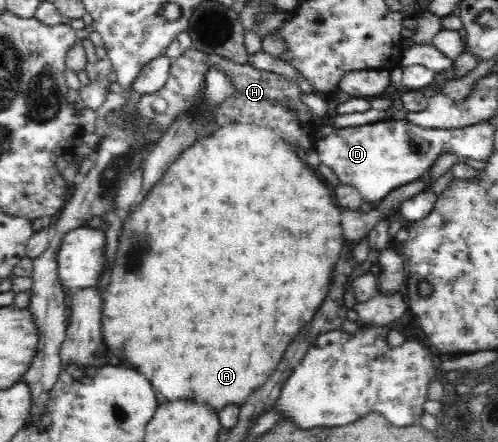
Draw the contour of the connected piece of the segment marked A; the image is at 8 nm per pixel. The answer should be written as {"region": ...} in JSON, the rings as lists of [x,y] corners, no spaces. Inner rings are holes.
{"region":[[[230,122],[226,126],[222,126],[212,131],[210,138],[200,137],[198,142],[194,142],[188,150],[184,150],[180,157],[172,163],[172,166],[165,172],[164,177],[149,191],[149,194],[144,198],[141,204],[132,206],[128,211],[128,216],[123,222],[121,228],[121,236],[119,239],[120,246],[118,246],[118,252],[116,252],[116,264],[112,268],[112,276],[110,276],[110,286],[106,288],[104,292],[104,312],[102,312],[102,336],[104,336],[104,342],[106,346],[110,348],[112,354],[116,354],[128,368],[134,368],[136,372],[142,372],[150,382],[152,382],[152,388],[162,394],[168,402],[176,402],[176,400],[182,400],[182,402],[204,402],[204,404],[220,412],[224,406],[228,404],[236,404],[236,406],[242,406],[242,402],[258,386],[262,386],[268,378],[268,374],[274,372],[274,368],[278,366],[278,362],[282,360],[282,354],[286,350],[286,346],[296,338],[296,334],[302,330],[302,326],[306,326],[312,316],[316,314],[316,310],[320,308],[320,304],[324,302],[326,294],[328,294],[328,284],[330,284],[330,276],[332,276],[332,270],[334,270],[334,264],[336,260],[340,258],[340,252],[342,252],[342,244],[344,244],[344,238],[342,238],[342,228],[340,228],[340,208],[336,204],[336,200],[332,198],[332,194],[328,192],[328,188],[320,182],[320,178],[296,156],[294,148],[290,146],[289,142],[284,142],[283,138],[280,138],[273,130],[269,128],[258,126],[255,124],[248,124],[247,122]]]}

